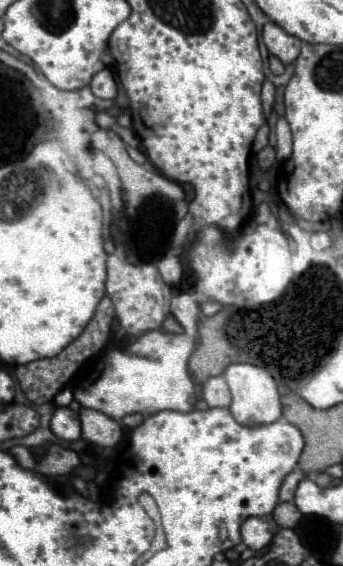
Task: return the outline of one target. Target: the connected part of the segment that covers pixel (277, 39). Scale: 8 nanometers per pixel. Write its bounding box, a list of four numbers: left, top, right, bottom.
[262,21,302,65]

